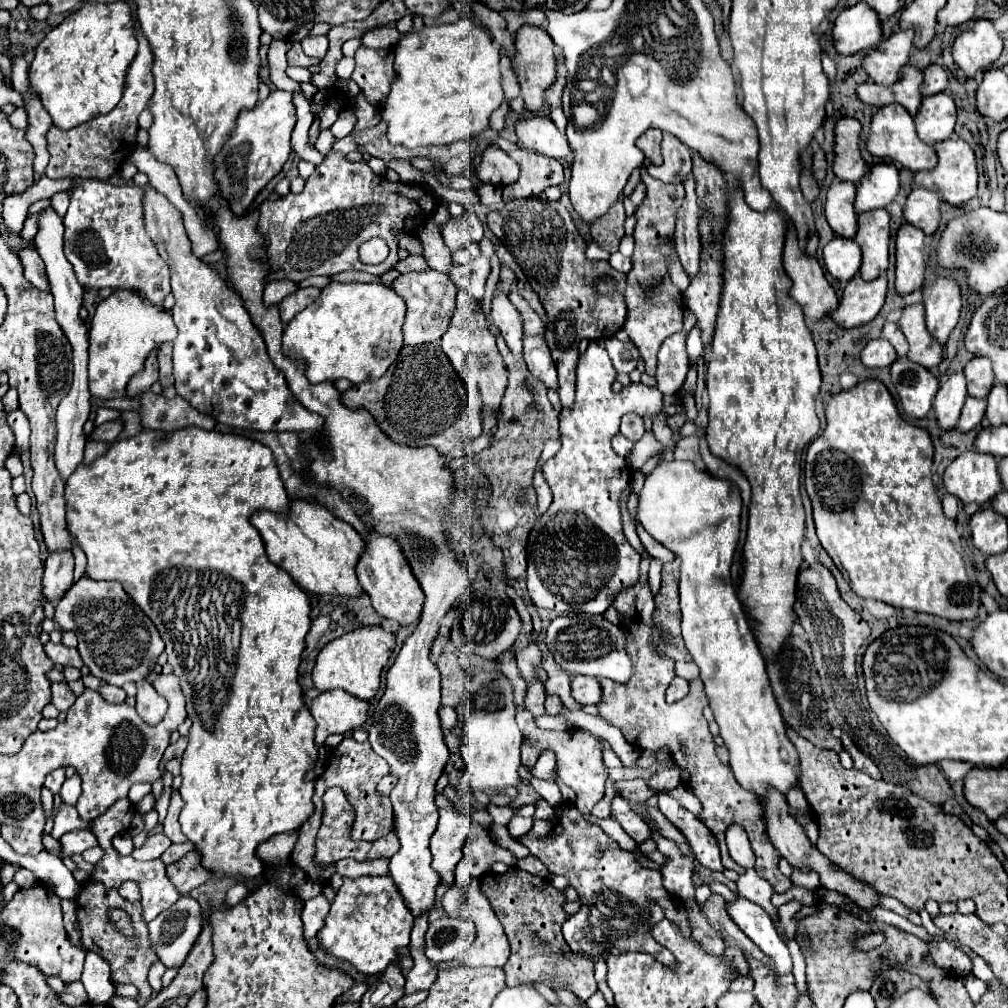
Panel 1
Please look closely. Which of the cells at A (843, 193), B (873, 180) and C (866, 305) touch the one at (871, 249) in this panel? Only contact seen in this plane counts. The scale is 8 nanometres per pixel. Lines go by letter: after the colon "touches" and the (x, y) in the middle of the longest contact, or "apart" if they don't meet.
A: touches (856, 226)
B: touches (871, 210)
C: touches (870, 280)

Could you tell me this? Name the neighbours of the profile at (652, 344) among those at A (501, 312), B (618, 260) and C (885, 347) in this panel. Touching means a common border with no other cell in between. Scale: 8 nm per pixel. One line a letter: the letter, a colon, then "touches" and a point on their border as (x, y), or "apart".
A: apart
B: touches (631, 266)
C: apart

